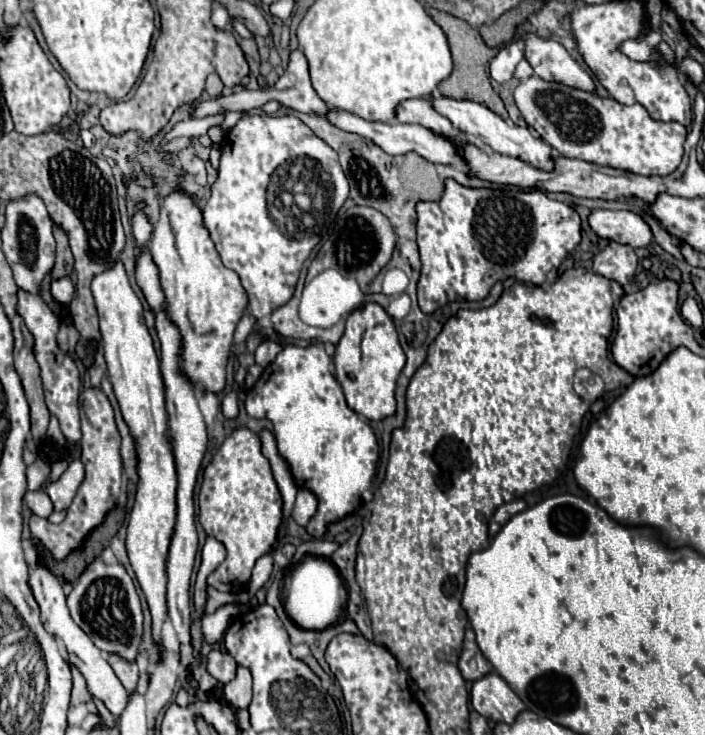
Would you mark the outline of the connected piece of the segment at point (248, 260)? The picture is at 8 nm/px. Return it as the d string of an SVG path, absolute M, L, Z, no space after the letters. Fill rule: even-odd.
M252 114L240 118L236 126L228 130L220 144L218 178L210 186L210 198L204 206L204 226L210 230L224 266L240 276L242 286L248 294L248 314L262 318L292 298L306 258L320 242L328 226L334 222L346 198L348 182L338 162L338 154L296 116ZM296 182L302 182L306 186L304 194L294 192ZM300 198L304 198L304 204L298 204ZM270 204L276 208L276 220L270 218Z

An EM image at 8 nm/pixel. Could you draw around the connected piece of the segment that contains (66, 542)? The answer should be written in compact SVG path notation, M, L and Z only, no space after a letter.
M86 388L79 395L79 413L82 418L82 464L86 468L86 478L80 484L74 502L70 504L64 522L50 524L46 518L36 514L30 516L30 532L52 552L56 560L66 558L74 548L82 544L92 528L102 524L106 512L110 512L120 496L122 484L122 458L120 458L120 432L114 422L114 408L108 396L100 388Z

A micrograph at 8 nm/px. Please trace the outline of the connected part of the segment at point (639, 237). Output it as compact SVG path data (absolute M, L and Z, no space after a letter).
M596 208L588 216L588 224L596 236L616 240L632 248L644 248L652 242L648 224L630 210L602 210Z

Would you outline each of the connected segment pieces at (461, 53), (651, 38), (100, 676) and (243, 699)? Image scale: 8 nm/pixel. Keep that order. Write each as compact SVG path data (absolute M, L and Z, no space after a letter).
M430 10L430 16L444 30L444 34L448 38L448 46L452 50L452 60L454 60L454 72L446 80L442 80L440 86L438 86L440 94L446 96L446 98L454 98L454 100L472 100L472 102L484 104L486 108L490 108L492 112L496 112L500 118L506 120L508 112L506 112L500 96L490 86L490 78L488 78L488 72L486 72L486 64L496 56L498 50L488 48L484 44L482 36L478 34L478 30L468 26L460 18L454 18L454 16L450 16L446 12L440 12L440 10Z
M648 30L646 36L638 38L638 40L626 40L622 44L622 52L638 62L646 62L646 60L656 60L658 52L656 52L656 44L662 40L662 36L654 30Z
M34 562L32 564L32 572L28 576L28 584L30 584L30 590L40 606L40 616L42 616L42 624L46 628L46 632L50 632L52 636L60 638L60 642L66 646L66 652L68 652L68 660L84 674L86 682L88 682L88 690L94 698L102 700L104 706L114 714L114 718L120 718L124 708L128 706L128 692L126 688L120 684L120 680L116 678L112 666L108 664L108 660L102 658L102 652L94 646L94 642L84 634L84 630L74 624L74 620L70 618L70 612L68 612L68 606L66 606L66 594L62 590L62 584L60 580L50 572L50 568L46 564L40 564L40 562Z
M238 668L238 674L232 682L224 686L224 698L232 708L248 708L252 700L252 674L246 668Z

